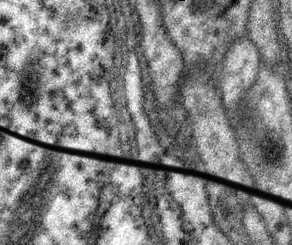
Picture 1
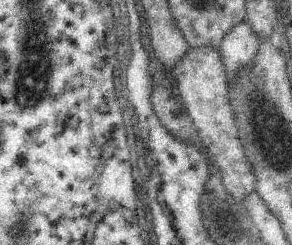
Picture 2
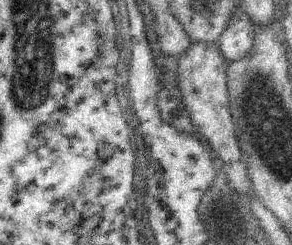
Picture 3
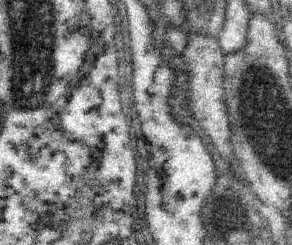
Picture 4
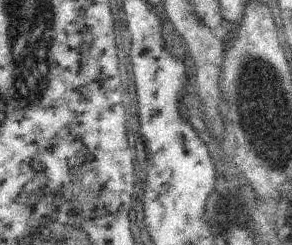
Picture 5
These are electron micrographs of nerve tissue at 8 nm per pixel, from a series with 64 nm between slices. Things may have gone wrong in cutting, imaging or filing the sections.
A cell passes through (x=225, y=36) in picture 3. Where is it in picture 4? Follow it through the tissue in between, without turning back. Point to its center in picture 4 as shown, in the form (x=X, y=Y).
(x=233, y=37)

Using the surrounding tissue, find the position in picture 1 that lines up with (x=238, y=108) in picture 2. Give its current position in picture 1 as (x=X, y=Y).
(x=235, y=116)

